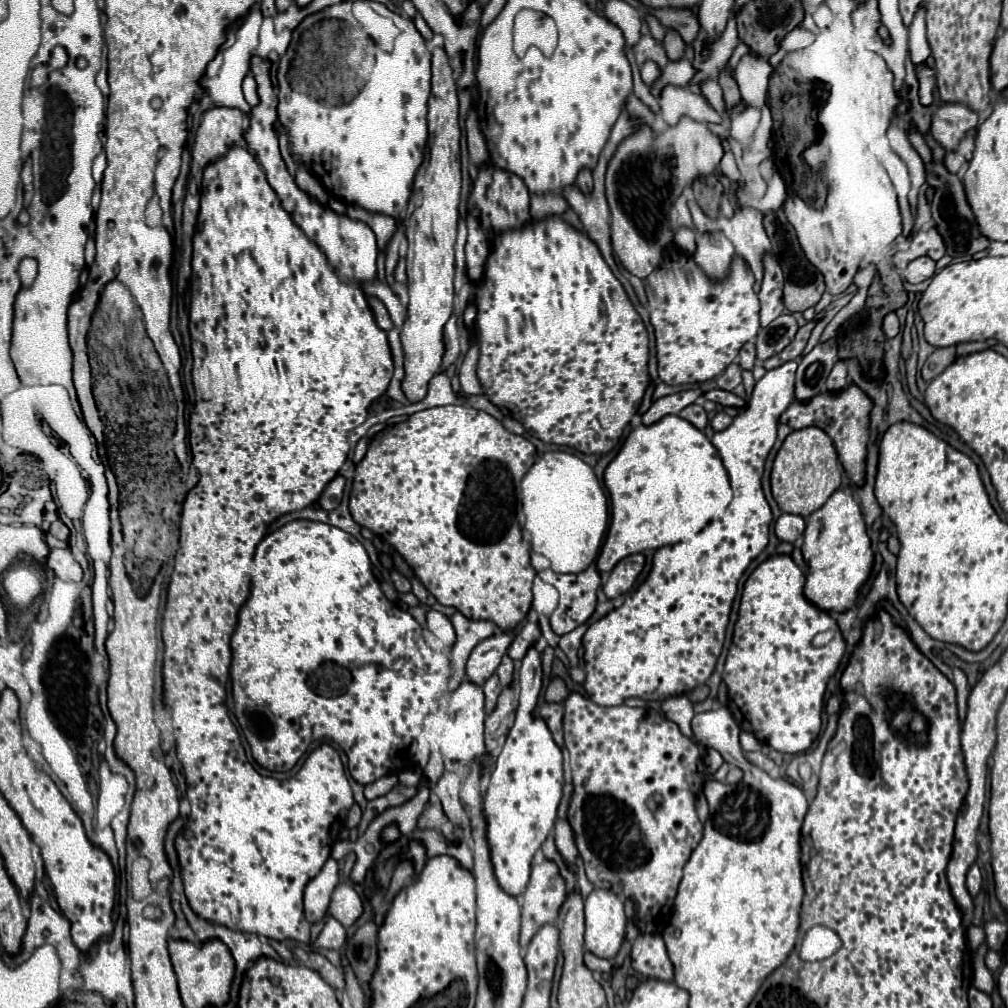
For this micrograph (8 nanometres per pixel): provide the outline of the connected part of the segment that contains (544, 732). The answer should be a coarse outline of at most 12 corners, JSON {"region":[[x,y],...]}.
{"region":[[541,655],[521,661],[517,717],[483,815],[499,885],[525,891],[555,823],[563,751],[533,715]]}

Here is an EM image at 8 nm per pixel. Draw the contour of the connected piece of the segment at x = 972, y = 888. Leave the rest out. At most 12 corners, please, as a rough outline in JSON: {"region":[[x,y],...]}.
{"region":[[975,863],[967,873],[967,889],[975,897],[983,886],[981,869]]}

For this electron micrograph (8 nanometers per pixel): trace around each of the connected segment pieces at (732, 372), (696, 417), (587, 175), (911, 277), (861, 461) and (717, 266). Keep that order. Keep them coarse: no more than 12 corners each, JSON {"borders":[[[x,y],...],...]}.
{"borders":[[[731,363],[719,377],[723,391],[733,391],[741,383],[741,367]],[[697,403],[687,405],[679,415],[705,429],[707,413]],[[589,169],[579,171],[577,187],[585,195],[593,189]],[[917,257],[901,275],[909,283],[921,283],[935,275],[931,257]],[[855,383],[793,401],[791,429],[819,427],[855,487],[865,483],[873,401]],[[699,233],[693,261],[721,279],[735,257],[731,241]]]}

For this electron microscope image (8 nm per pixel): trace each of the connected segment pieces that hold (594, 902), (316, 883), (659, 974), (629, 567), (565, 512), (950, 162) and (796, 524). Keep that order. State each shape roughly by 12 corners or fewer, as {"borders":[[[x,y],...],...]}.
{"borders":[[[585,899],[585,949],[611,959],[625,939],[623,901]],[[329,859],[305,887],[305,917],[327,915],[339,883],[337,861]],[[659,933],[639,935],[631,965],[645,977],[673,981]],[[633,553],[619,561],[603,585],[607,599],[629,593],[645,557]],[[547,451],[521,481],[531,549],[581,573],[607,531],[593,469]],[[949,151],[943,165],[949,173],[957,173],[965,157],[957,151]],[[783,513],[775,521],[775,535],[795,543],[805,531],[805,519]]]}

